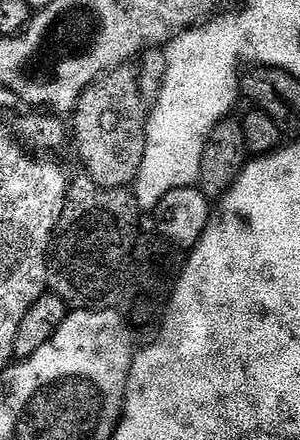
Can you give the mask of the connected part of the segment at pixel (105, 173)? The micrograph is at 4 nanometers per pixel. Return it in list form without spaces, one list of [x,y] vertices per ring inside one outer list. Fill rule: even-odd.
[[[121,68],[87,86],[73,112],[73,145],[75,141],[84,174],[101,189],[119,191],[130,186],[138,178],[143,159],[145,113],[135,106],[139,85],[129,70]]]

